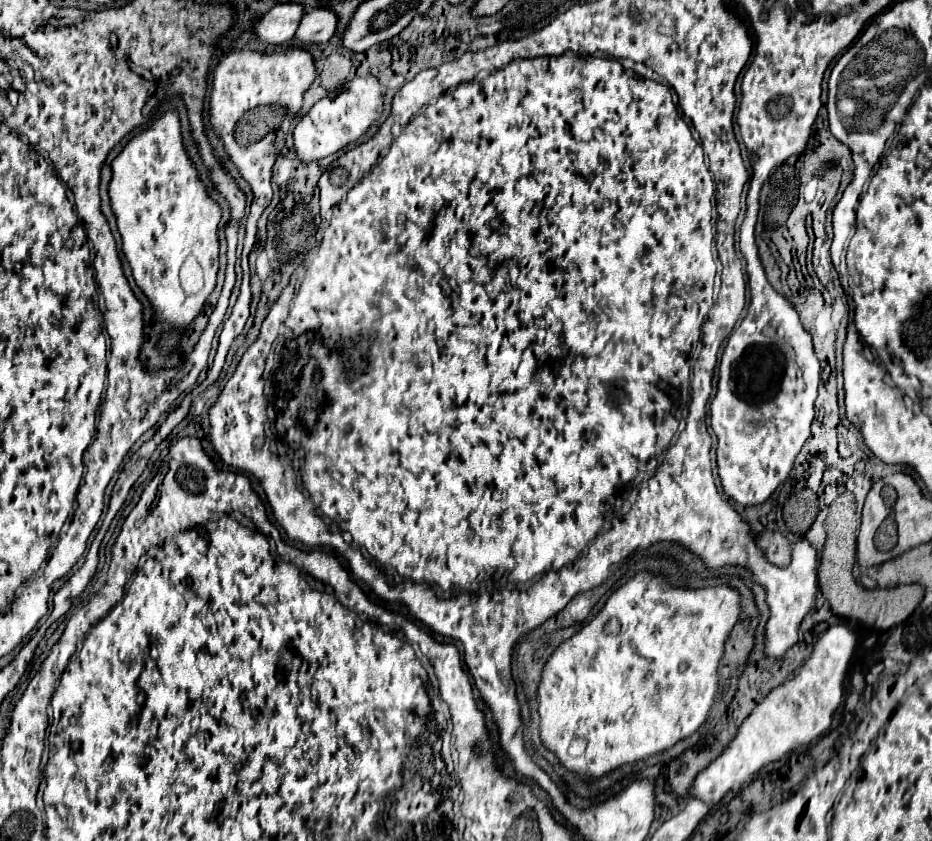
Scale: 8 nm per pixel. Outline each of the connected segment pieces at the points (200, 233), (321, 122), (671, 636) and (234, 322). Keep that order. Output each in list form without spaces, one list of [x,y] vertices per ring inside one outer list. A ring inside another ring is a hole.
[[[168,111],[164,117],[160,117],[148,131],[136,135],[126,147],[124,151],[112,161],[112,181],[110,181],[110,187],[108,187],[108,193],[110,193],[110,201],[112,201],[112,209],[116,213],[116,219],[118,219],[118,225],[120,225],[120,235],[122,235],[122,251],[130,263],[130,269],[132,269],[132,277],[136,281],[136,285],[142,289],[142,293],[150,299],[158,319],[164,323],[166,331],[168,331],[168,339],[164,343],[158,343],[158,347],[170,355],[174,351],[174,347],[180,343],[180,333],[176,333],[178,329],[184,329],[186,325],[190,325],[190,321],[202,311],[204,307],[204,301],[208,299],[208,295],[212,293],[214,285],[216,285],[216,273],[218,273],[218,223],[220,223],[220,207],[208,197],[208,191],[204,187],[204,183],[198,179],[198,169],[186,159],[186,151],[184,151],[184,145],[182,145],[182,137],[180,137],[180,121],[178,121],[178,115],[174,111]]]
[[[364,77],[350,81],[350,89],[336,91],[338,95],[320,99],[302,119],[298,119],[292,137],[294,137],[294,151],[296,159],[302,167],[308,167],[314,161],[320,161],[336,151],[340,151],[344,145],[356,141],[366,133],[366,129],[380,117],[382,113],[382,87],[378,79]]]
[[[636,573],[608,597],[600,613],[582,631],[558,645],[546,661],[536,691],[540,747],[550,751],[566,771],[580,775],[584,783],[598,781],[624,765],[648,761],[670,751],[708,719],[718,693],[720,657],[740,619],[742,595],[734,587],[680,589],[672,587],[662,573]],[[634,651],[638,653],[638,665],[632,665]],[[574,739],[584,739],[586,743],[584,753],[576,757],[570,755]]]
[[[278,49],[274,53],[256,53],[256,51],[230,51],[226,57],[222,57],[214,69],[212,77],[212,95],[210,95],[210,107],[208,107],[208,117],[210,117],[210,127],[214,135],[222,141],[226,157],[232,161],[232,165],[238,171],[238,177],[246,181],[246,193],[252,195],[252,205],[250,205],[250,215],[246,219],[246,239],[244,239],[244,249],[242,249],[242,285],[240,285],[240,295],[236,299],[236,305],[226,319],[220,337],[218,337],[218,351],[214,357],[212,369],[208,371],[206,380],[196,387],[186,399],[183,399],[179,406],[170,412],[162,424],[162,427],[156,431],[156,435],[144,443],[132,457],[130,461],[122,467],[118,481],[112,491],[112,501],[110,501],[110,511],[108,517],[114,517],[114,513],[122,507],[122,503],[128,497],[130,487],[136,483],[136,479],[142,475],[148,457],[152,451],[160,445],[162,439],[166,439],[172,430],[181,423],[188,415],[192,400],[204,392],[212,383],[219,378],[220,372],[225,363],[227,353],[232,345],[232,341],[242,333],[246,319],[250,317],[250,273],[248,273],[248,253],[254,247],[256,241],[256,221],[260,219],[262,211],[268,207],[272,199],[272,185],[270,185],[270,169],[284,147],[286,133],[292,127],[294,115],[302,105],[302,95],[314,81],[316,71],[314,71],[314,61],[308,49]]]

